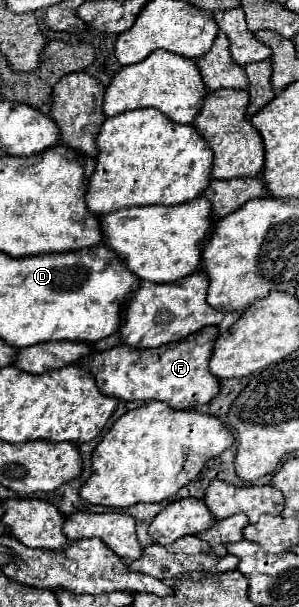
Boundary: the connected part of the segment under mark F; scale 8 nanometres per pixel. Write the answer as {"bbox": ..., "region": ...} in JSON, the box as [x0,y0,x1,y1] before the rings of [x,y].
{"bbox":[79,326,221,410],"region":[[[207,326],[181,342],[169,344],[169,348],[165,346],[157,350],[137,350],[121,344],[107,352],[95,352],[79,360],[79,366],[93,374],[103,394],[117,400],[161,400],[175,410],[191,410],[193,406],[209,404],[221,390],[219,380],[209,372],[215,340],[217,328]]]}

